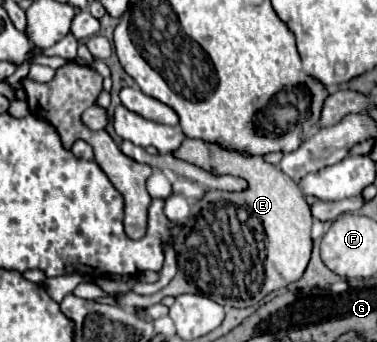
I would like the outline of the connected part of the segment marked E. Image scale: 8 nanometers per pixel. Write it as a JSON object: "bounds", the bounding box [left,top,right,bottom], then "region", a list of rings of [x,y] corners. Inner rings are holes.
{"bounds":[114,140,312,308],"region":[[[184,140],[174,156],[204,170],[242,176],[248,180],[248,190],[210,190],[204,200],[196,202],[182,232],[176,236],[174,250],[178,272],[170,284],[152,296],[140,296],[134,292],[116,294],[114,300],[118,306],[148,308],[158,304],[164,296],[200,294],[224,308],[250,308],[270,292],[286,288],[304,276],[312,256],[312,216],[302,190],[292,178],[288,178],[278,166],[266,162],[264,156],[244,156],[236,150],[226,150],[204,140]]]}

